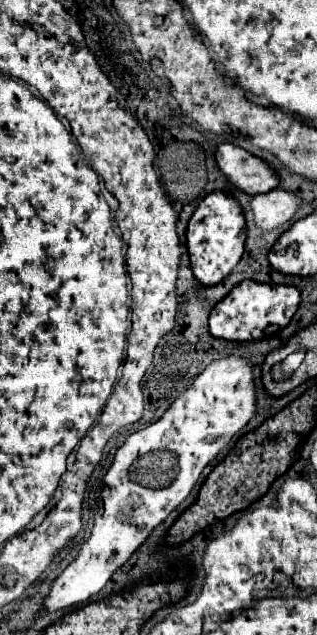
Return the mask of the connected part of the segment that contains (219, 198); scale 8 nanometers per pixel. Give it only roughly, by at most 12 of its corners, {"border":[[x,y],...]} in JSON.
{"border":[[211,191],[187,227],[191,269],[217,285],[245,251],[235,197]]}

